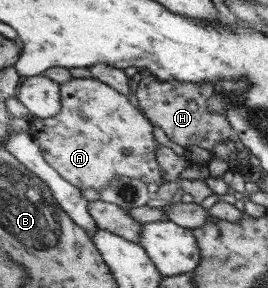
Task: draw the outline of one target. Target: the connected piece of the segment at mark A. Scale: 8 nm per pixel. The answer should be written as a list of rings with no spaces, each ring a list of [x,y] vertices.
[[[71,78],[60,85],[62,93],[62,111],[55,118],[34,117],[30,132],[39,140],[45,159],[66,180],[80,188],[90,187],[98,193],[115,179],[115,176],[127,176],[142,179],[147,183],[163,183],[163,167],[160,167],[157,150],[159,143],[153,135],[154,124],[143,111],[133,107],[124,93],[117,91],[108,83],[95,78]]]

